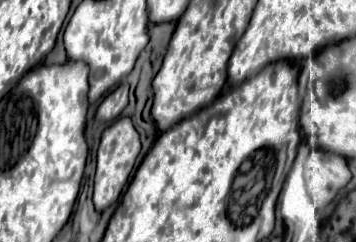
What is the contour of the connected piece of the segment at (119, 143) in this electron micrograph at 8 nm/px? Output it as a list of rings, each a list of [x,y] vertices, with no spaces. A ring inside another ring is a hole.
[[[127,116],[117,118],[107,130],[103,130],[99,150],[97,150],[97,170],[95,170],[95,186],[93,186],[95,188],[93,190],[93,204],[95,204],[97,212],[103,212],[107,206],[117,202],[123,186],[129,180],[129,174],[135,168],[135,160],[137,160],[139,150],[141,150],[139,134]]]

